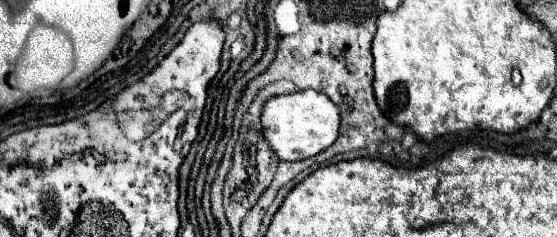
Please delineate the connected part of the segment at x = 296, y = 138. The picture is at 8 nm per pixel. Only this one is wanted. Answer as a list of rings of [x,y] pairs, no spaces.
[[[303,90],[269,98],[261,110],[261,132],[281,162],[305,160],[329,148],[339,134],[339,108],[321,92]]]

